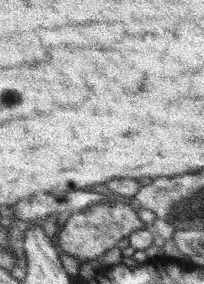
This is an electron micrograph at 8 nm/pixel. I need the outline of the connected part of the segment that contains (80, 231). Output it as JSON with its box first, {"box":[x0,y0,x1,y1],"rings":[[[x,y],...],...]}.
{"box":[57,200,145,262],"rings":[[[106,200],[86,207],[83,211],[63,217],[64,227],[57,233],[61,250],[79,262],[95,260],[109,249],[113,249],[121,239],[145,228],[145,223],[137,219],[135,209],[119,201]]]}

